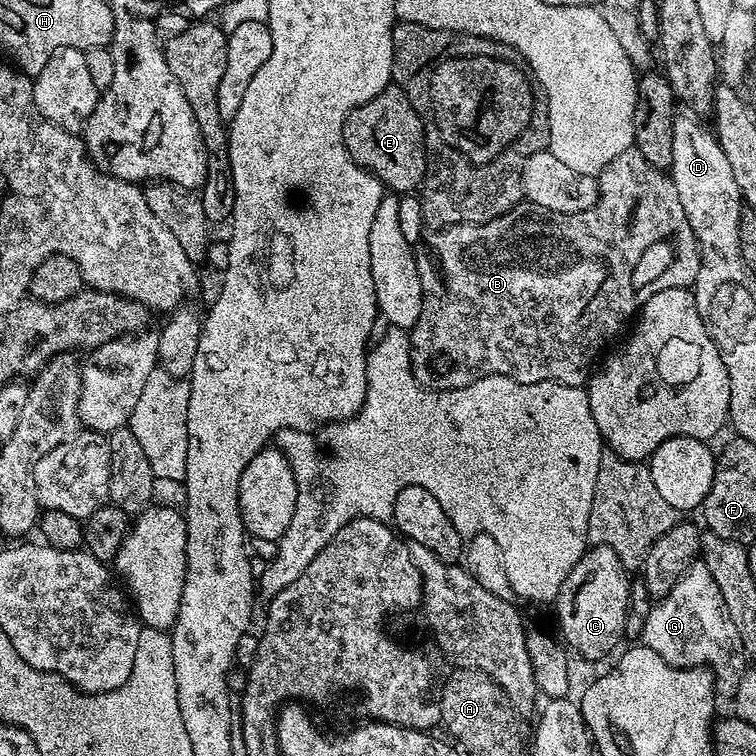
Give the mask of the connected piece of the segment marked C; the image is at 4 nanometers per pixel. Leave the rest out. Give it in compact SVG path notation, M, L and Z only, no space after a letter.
M606 545L592 546L585 551L584 556L570 570L566 582L562 582L560 592L556 595L556 620L560 623L563 643L578 655L588 660L600 660L612 651L617 651L616 643L623 641L624 623L626 622L627 602L630 598L630 572L624 568L618 554Z

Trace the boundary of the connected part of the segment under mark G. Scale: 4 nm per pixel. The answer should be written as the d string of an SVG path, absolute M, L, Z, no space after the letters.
M702 560L695 561L668 594L653 603L640 642L675 668L710 669L717 695L723 699L735 697L738 684L748 669L739 632L730 619L720 588Z

